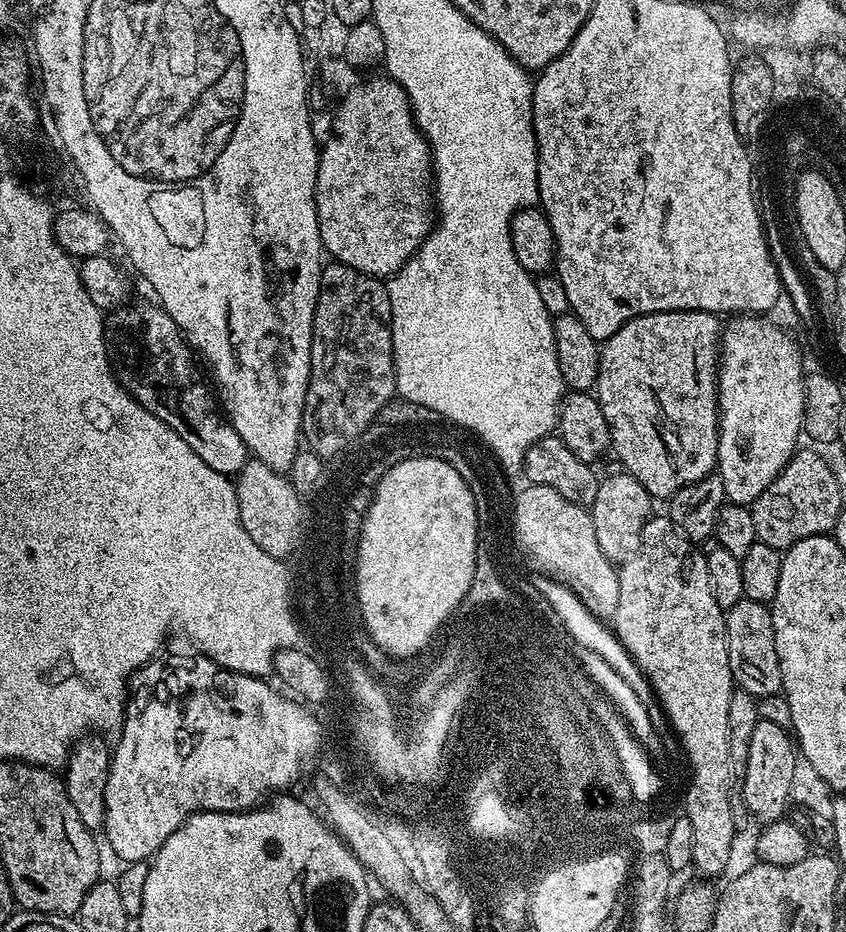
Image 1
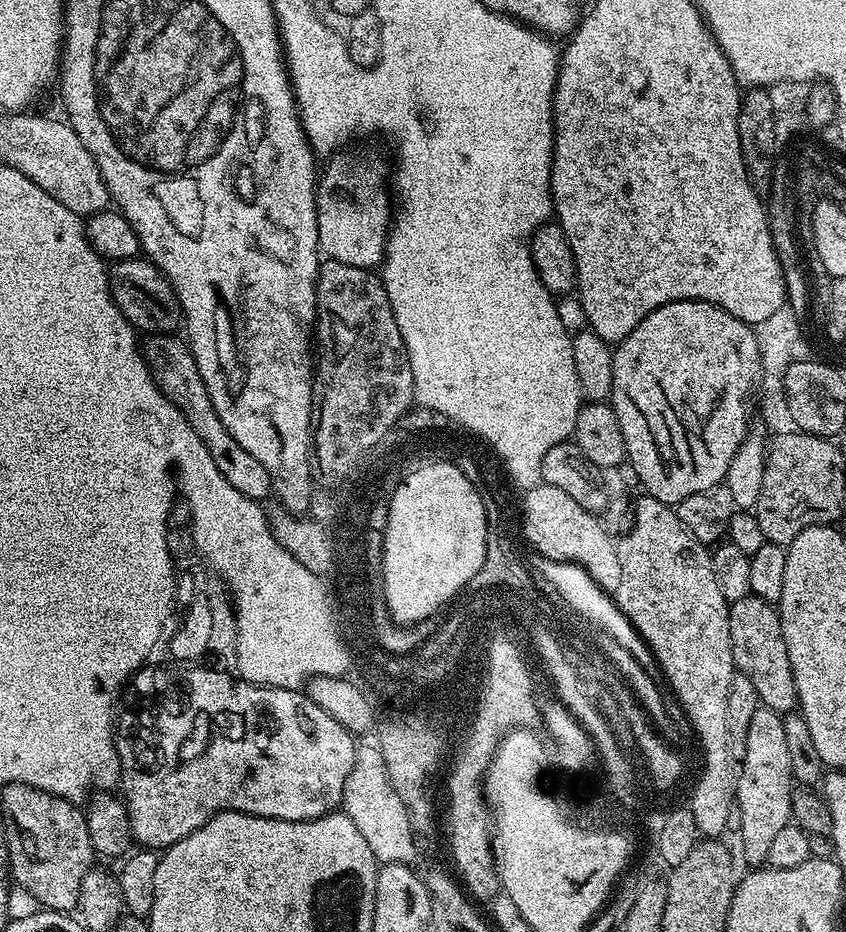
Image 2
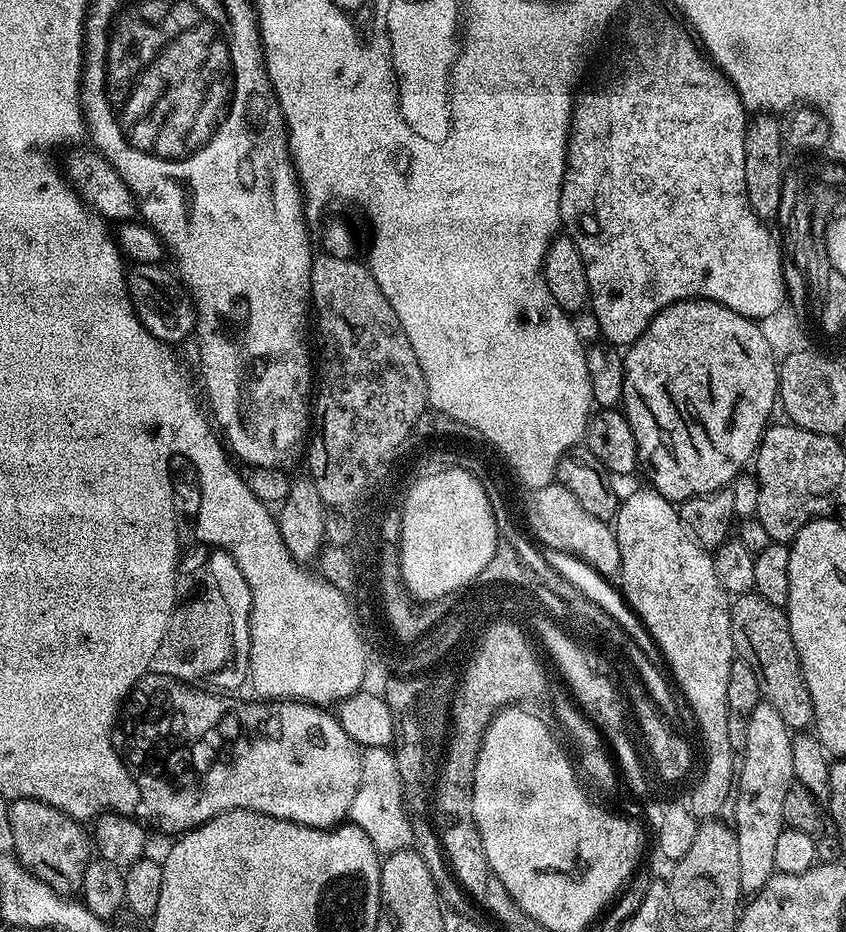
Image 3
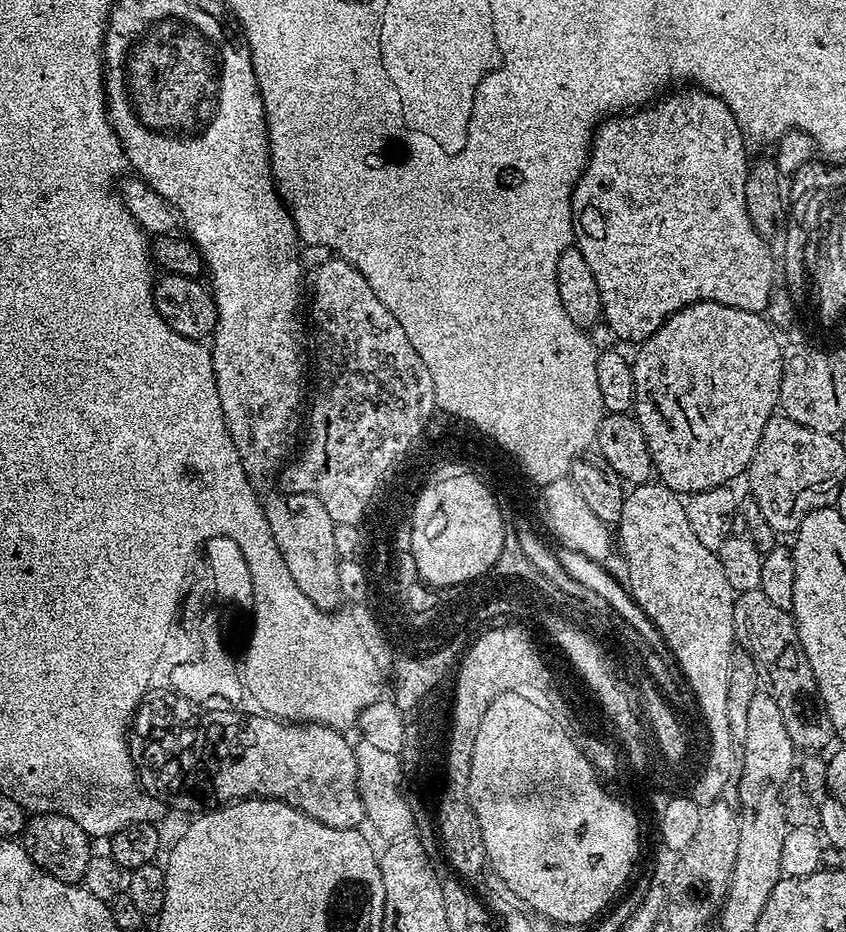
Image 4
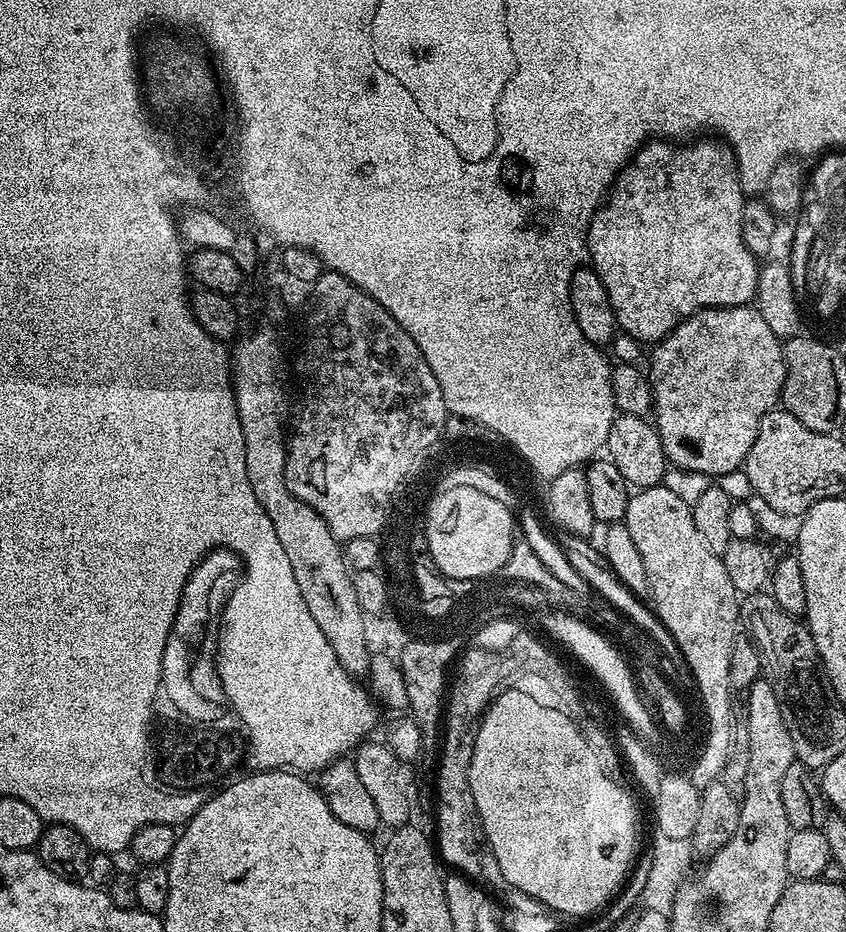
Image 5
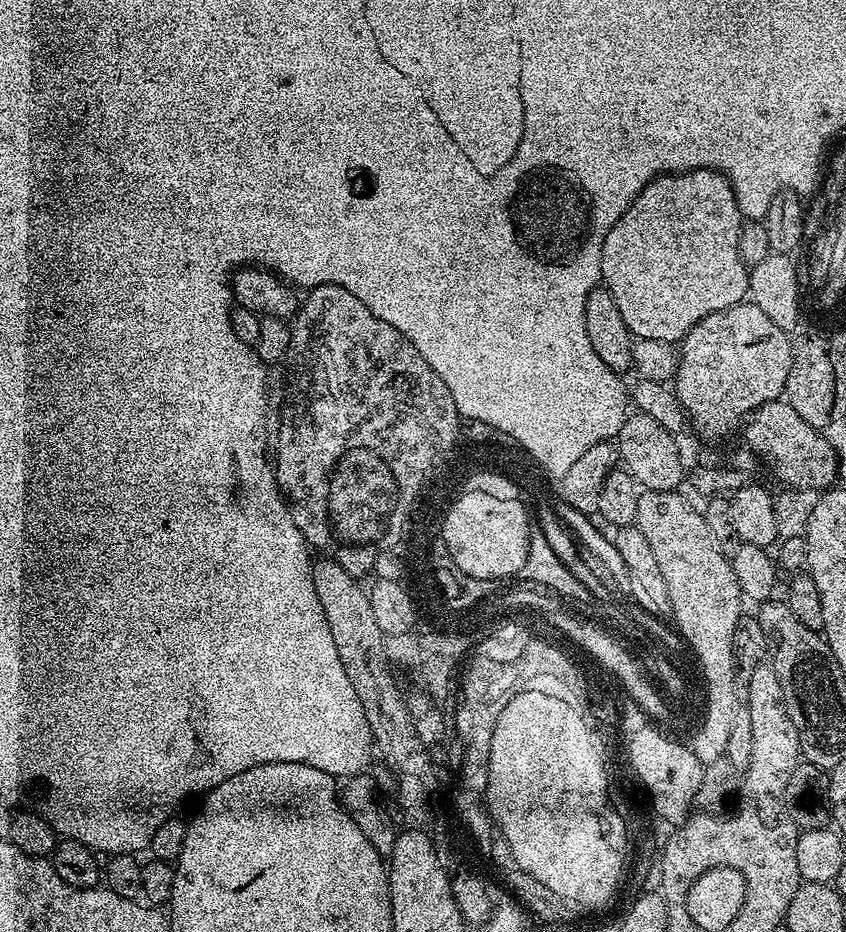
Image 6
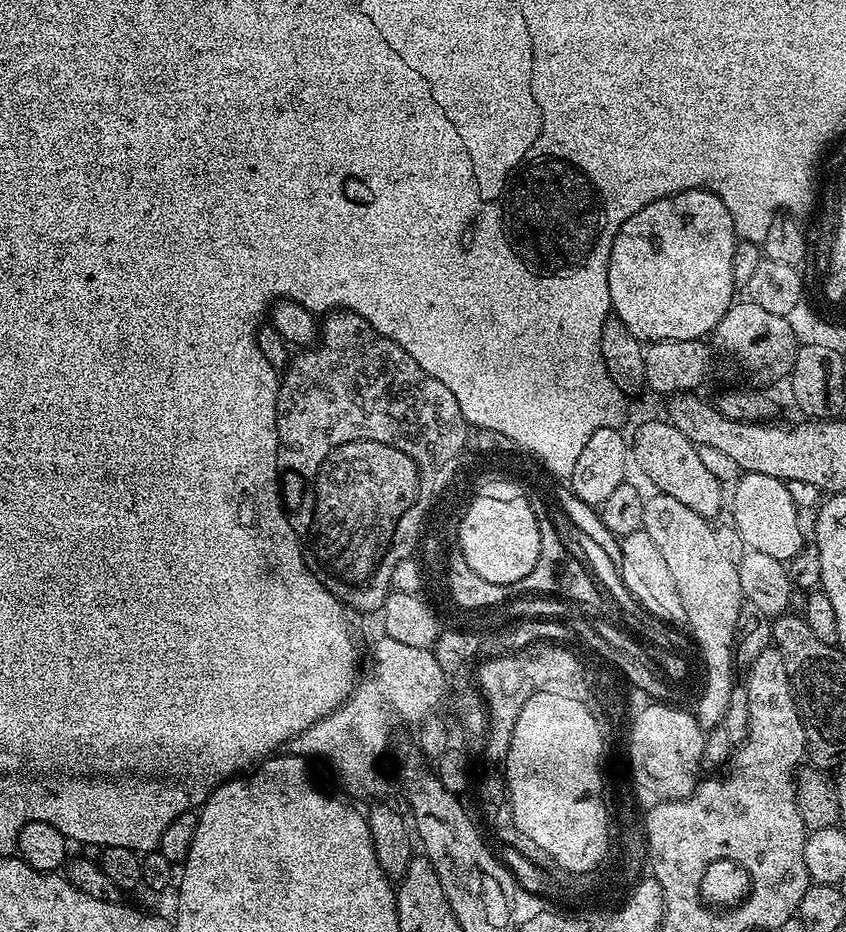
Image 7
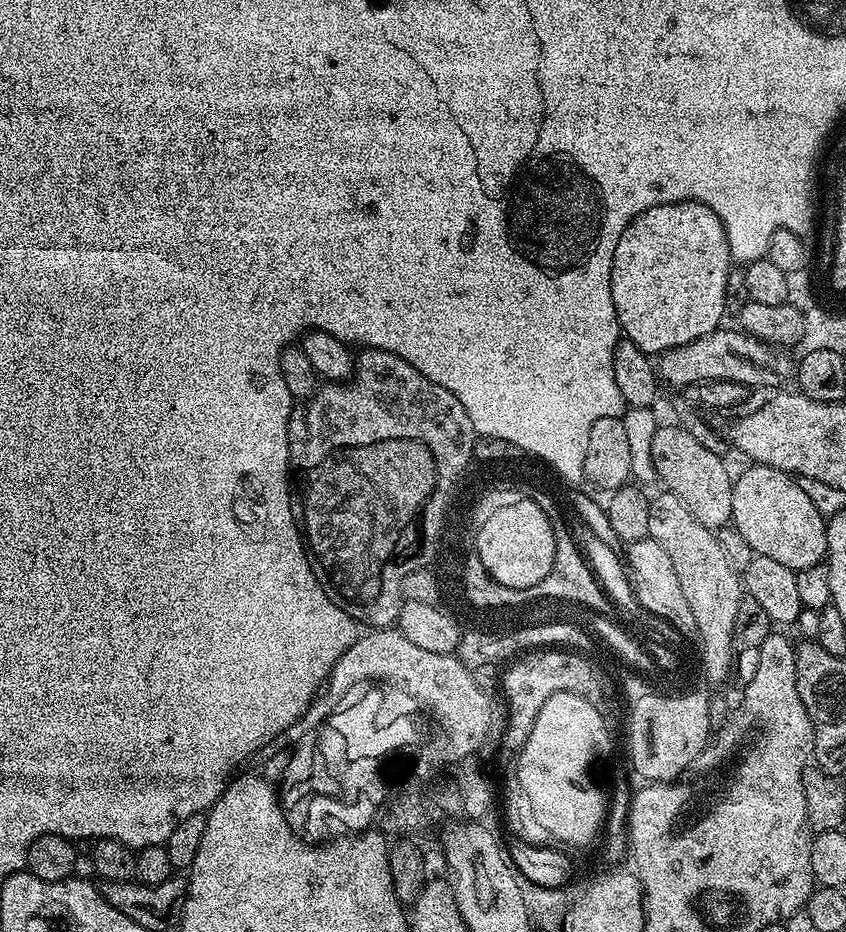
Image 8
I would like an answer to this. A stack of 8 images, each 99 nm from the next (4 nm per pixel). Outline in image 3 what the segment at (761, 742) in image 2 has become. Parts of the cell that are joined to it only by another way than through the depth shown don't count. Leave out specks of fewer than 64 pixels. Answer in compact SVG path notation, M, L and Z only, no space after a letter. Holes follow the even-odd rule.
M767 702L754 706L750 722L746 726L746 750L738 764L738 775L734 780L734 801L736 800L736 822L739 865L741 866L741 893L755 894L766 886L766 882L776 872L774 850L778 834L786 827L782 818L782 802L786 790L795 781L791 746L793 733L782 722L778 710Z

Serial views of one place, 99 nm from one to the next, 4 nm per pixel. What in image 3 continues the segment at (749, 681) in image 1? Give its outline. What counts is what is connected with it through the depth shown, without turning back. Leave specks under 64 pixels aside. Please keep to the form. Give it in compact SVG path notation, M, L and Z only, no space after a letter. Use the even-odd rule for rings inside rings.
M755 590L735 597L730 607L730 630L737 657L754 666L761 697L774 706L774 710L778 710L789 730L807 729L814 720L814 702L810 698L810 690L806 690L806 678L802 674L794 638L790 638L787 611L766 602L766 598L762 598Z

